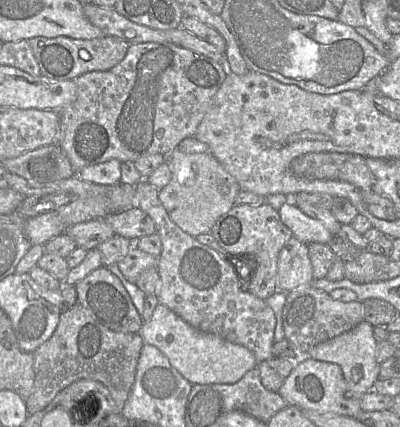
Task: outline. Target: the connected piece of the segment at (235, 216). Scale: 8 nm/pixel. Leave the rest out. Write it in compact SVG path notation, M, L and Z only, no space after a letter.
M266 201L257 205L240 204L222 215L214 224L211 232L218 244L230 254L247 256L254 262L254 268L250 279L248 291L265 300L276 292L277 289L277 266L281 249L293 236L291 230L282 222L279 212Z

